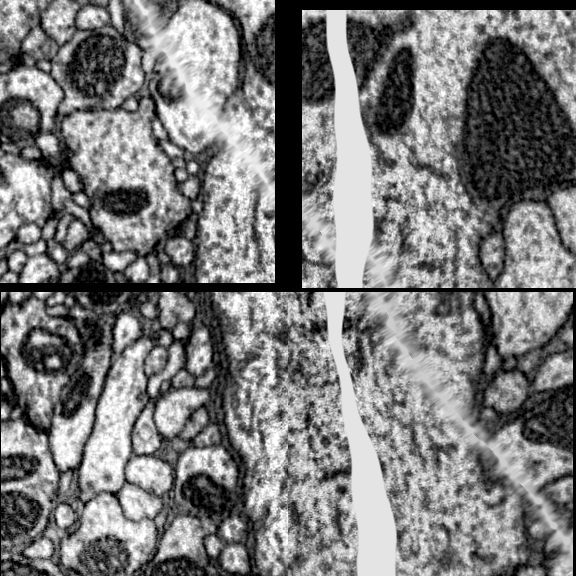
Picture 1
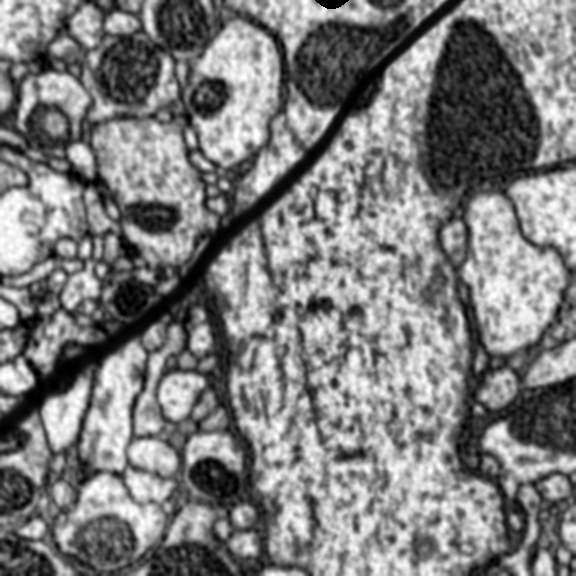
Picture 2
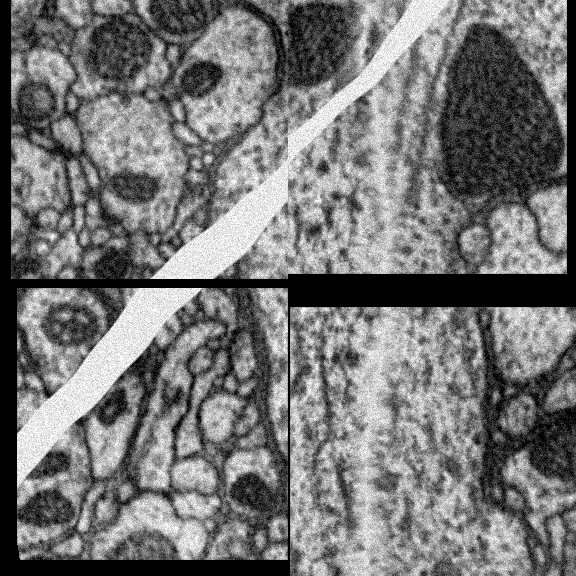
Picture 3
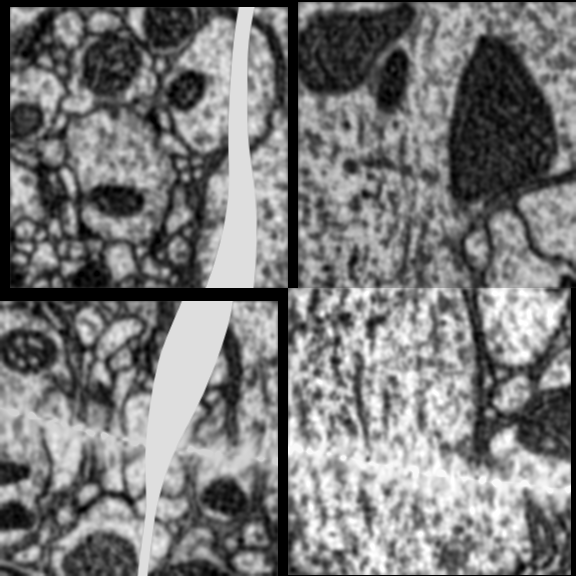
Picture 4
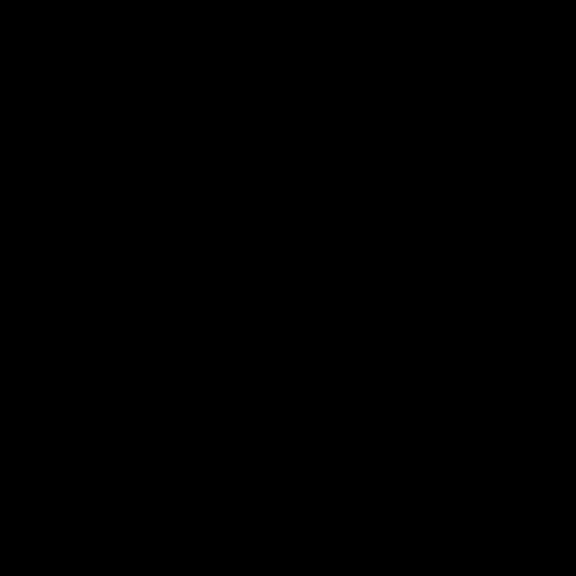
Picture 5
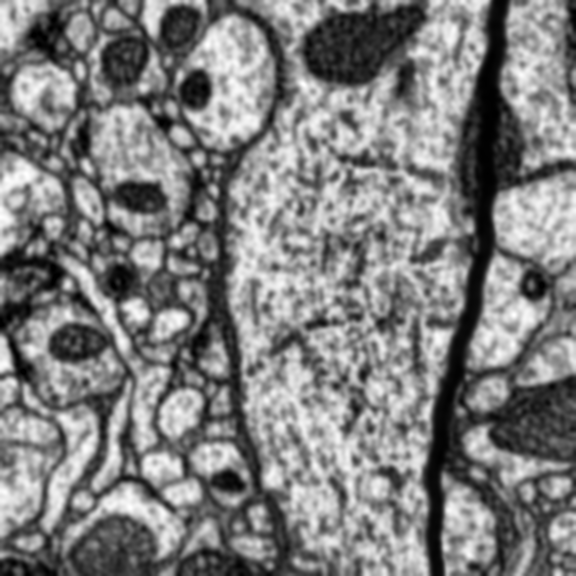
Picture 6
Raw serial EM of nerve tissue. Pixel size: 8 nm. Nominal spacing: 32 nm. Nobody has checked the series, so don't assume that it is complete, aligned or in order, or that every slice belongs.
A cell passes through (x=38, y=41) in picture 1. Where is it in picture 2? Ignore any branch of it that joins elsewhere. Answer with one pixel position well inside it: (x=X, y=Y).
(x=63, y=46)

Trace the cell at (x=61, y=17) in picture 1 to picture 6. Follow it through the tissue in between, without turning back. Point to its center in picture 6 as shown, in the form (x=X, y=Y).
(x=80, y=31)

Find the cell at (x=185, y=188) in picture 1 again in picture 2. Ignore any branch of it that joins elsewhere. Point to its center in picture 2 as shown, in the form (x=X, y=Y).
(x=220, y=206)

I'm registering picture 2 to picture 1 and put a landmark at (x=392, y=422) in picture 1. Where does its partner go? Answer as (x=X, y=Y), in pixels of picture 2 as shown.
(x=377, y=406)

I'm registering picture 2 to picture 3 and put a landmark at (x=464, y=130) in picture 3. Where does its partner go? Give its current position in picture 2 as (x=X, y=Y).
(x=446, y=126)

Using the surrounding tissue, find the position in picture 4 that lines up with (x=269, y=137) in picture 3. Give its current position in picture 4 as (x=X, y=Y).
(x=280, y=151)

